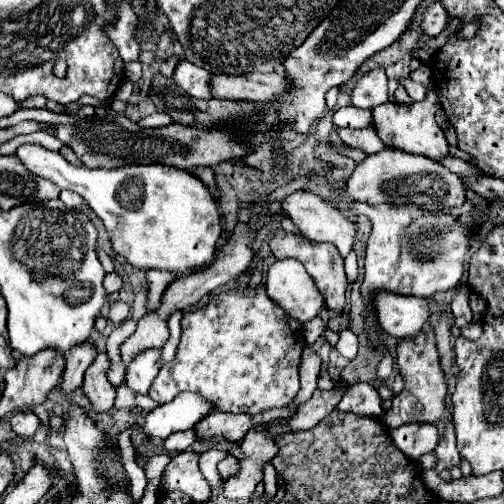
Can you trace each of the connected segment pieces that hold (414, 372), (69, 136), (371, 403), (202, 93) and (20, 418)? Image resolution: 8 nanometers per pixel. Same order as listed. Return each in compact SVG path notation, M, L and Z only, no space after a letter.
M426 328L426 336L418 336L418 340L400 340L396 348L396 364L404 378L404 390L392 400L392 408L386 412L386 422L390 428L398 428L410 422L428 422L436 424L442 420L446 412L446 396L448 382L440 368L440 358L434 342L434 330Z
M108 112L104 118L84 116L76 124L56 124L54 136L70 146L86 168L122 168L130 164L168 164L182 170L194 170L198 166L216 166L230 158L244 158L248 144L230 140L226 132L194 132L182 124L170 124L164 128L140 128L126 116Z
M368 383L348 384L340 402L336 404L338 412L352 412L358 416L374 416L382 414L378 390Z
M188 60L178 62L174 70L174 82L190 92L190 96L196 96L198 99L212 98L212 72L206 72L206 68L198 68L196 64L190 64Z
M16 412L10 416L10 426L20 438L32 438L36 428L40 426L40 420L34 412Z

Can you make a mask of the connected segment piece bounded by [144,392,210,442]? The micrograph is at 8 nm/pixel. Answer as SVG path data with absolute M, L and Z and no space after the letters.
M182 392L182 396L176 396L170 404L158 406L146 414L144 434L154 442L162 442L174 432L190 430L206 412L210 412L210 404L206 404L202 396Z

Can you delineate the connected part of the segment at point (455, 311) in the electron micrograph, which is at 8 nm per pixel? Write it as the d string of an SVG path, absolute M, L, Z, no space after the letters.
M462 286L460 290L456 290L456 296L454 296L454 300L452 300L452 316L454 316L454 324L456 324L460 330L474 322L472 310L470 310L470 306L468 306L468 292L470 292L470 288Z

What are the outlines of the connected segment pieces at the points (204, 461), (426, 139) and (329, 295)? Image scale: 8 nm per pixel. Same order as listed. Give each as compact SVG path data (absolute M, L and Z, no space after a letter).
M206 450L200 454L200 470L204 474L204 478L208 480L210 488L212 488L212 498L218 498L220 494L220 488L222 488L222 478L220 478L220 472L216 470L216 464L226 456L224 450Z
M432 86L428 90L428 96L422 100L422 102L414 102L410 106L404 106L404 104L392 104L392 102L386 102L386 104L380 104L378 108L372 110L374 114L374 128L380 136L380 140L388 146L388 148L396 148L396 150L402 150L402 152L408 152L408 154L422 154L430 160L442 160L444 156L448 156L450 152L450 146L446 142L446 136L444 132L440 130L440 126L436 124L434 120L434 114L440 106L440 94L438 94L438 88Z
M280 228L272 237L269 246L277 260L282 260L286 257L300 260L304 264L306 272L312 276L316 288L324 296L326 306L330 310L334 310L334 312L342 312L342 308L344 308L344 292L348 288L348 278L346 278L346 272L344 272L344 258L340 258L338 250L332 244L318 244L318 242L310 241L301 234L292 234Z

